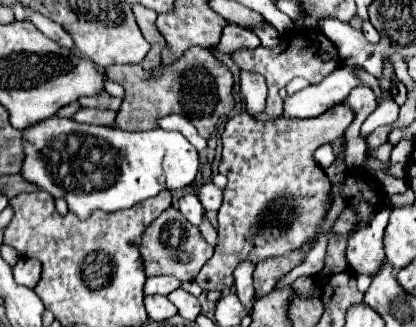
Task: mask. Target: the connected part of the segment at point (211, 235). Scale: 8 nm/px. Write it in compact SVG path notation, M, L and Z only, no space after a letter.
M205 218L203 224L199 224L199 230L203 234L203 238L211 244L211 246L217 246L217 230L211 226L211 222Z

